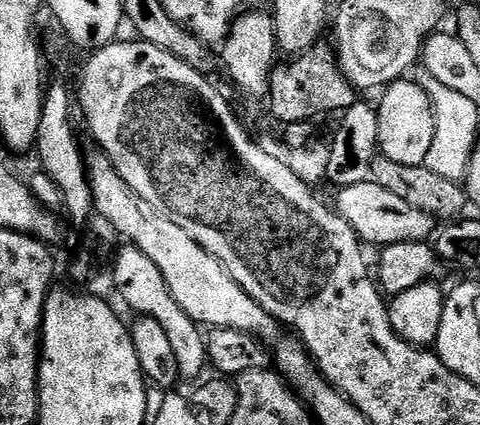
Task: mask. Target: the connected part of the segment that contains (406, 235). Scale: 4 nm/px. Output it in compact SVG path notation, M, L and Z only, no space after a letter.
M366 181L344 187L338 194L339 218L351 228L355 238L364 244L422 243L430 240L433 230L432 216L421 213L421 209L413 209L409 201L401 201L401 197L389 193L389 189L381 189L381 185Z

